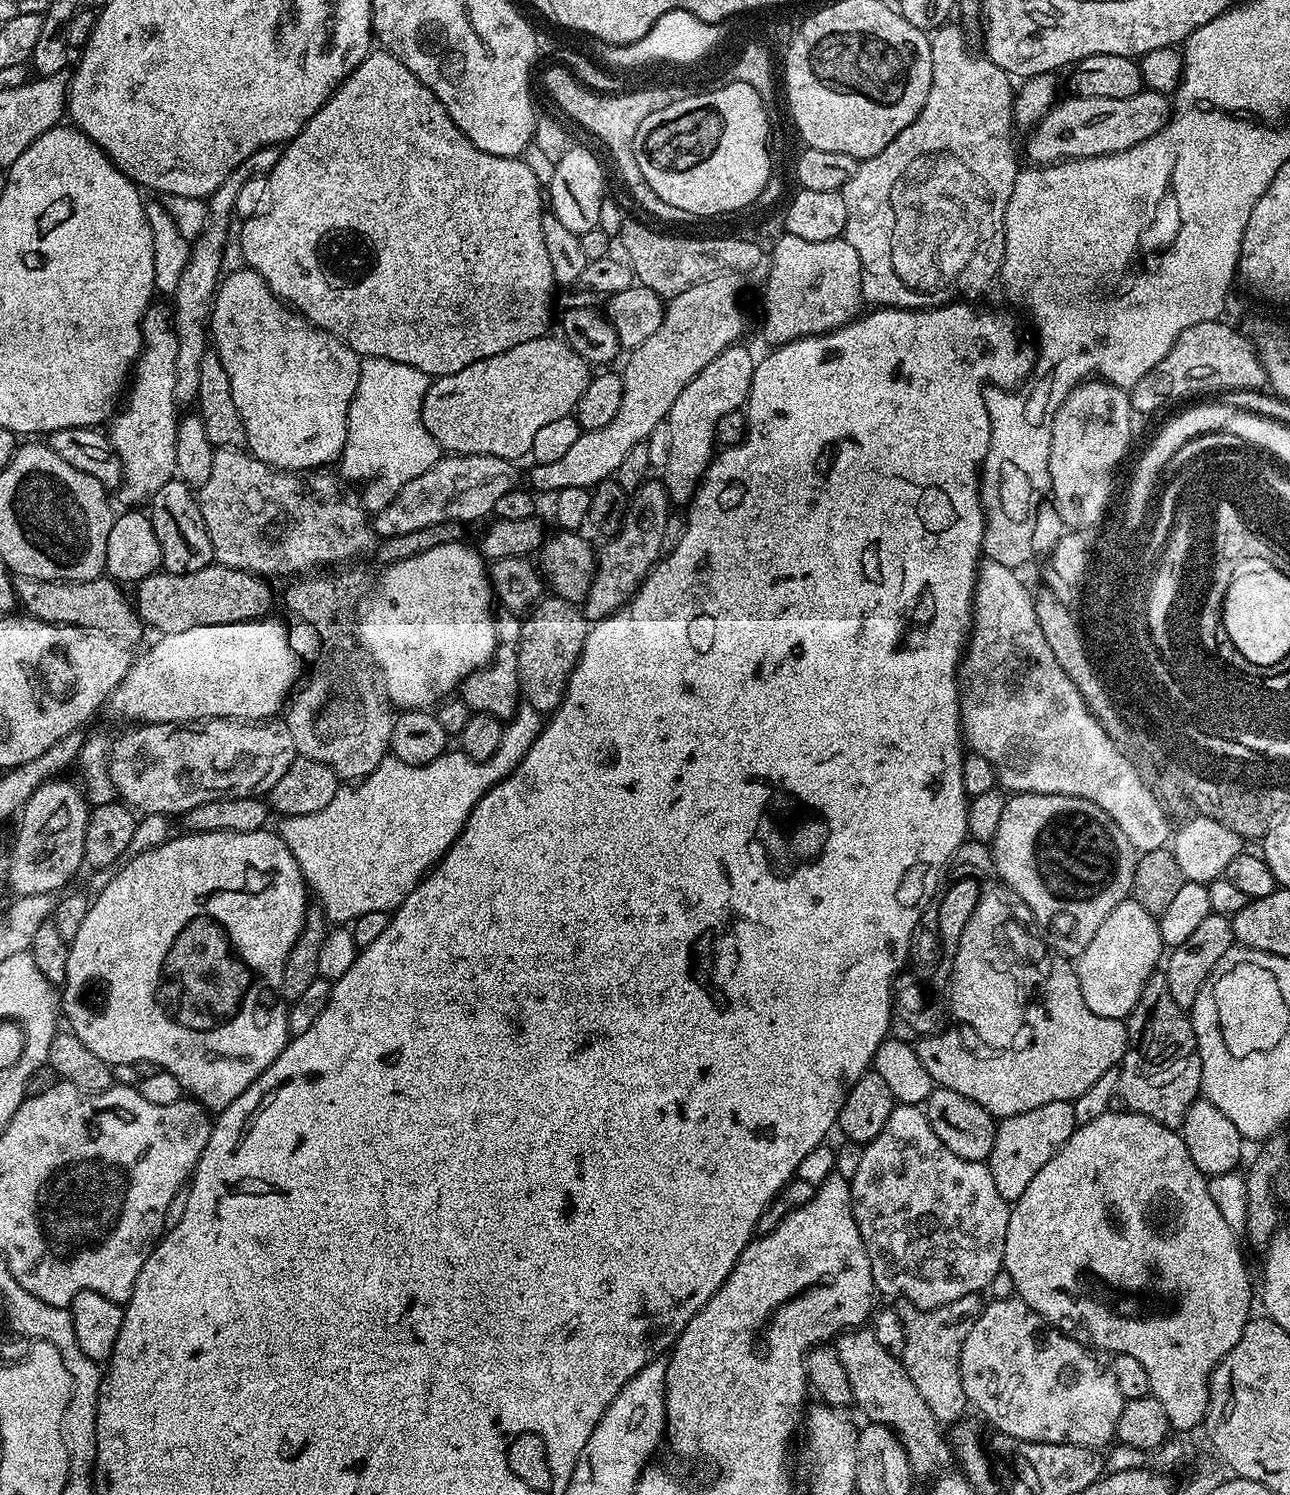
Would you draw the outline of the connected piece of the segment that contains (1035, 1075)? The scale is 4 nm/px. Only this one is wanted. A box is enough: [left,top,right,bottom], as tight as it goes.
[914,948,1129,1118]

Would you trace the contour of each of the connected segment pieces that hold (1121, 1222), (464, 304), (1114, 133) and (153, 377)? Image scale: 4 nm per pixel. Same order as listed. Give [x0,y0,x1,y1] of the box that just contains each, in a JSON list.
[[1003,1110,1252,1432],[239,50,557,378],[1024,90,1173,165],[106,306,178,506]]

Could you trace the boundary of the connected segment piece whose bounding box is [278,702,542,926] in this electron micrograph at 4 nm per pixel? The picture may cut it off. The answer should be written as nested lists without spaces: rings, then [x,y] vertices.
[[[527,702],[521,703],[511,721],[504,724],[502,746],[498,746],[494,758],[479,761],[465,752],[449,750],[434,762],[410,766],[389,754],[368,777],[339,788],[334,794],[334,802],[318,810],[318,814],[283,817],[279,821],[278,834],[282,842],[290,846],[290,854],[294,854],[311,893],[320,898],[319,907],[323,908],[329,921],[336,926],[348,926],[353,920],[362,918],[362,914],[395,912],[460,837],[460,831],[466,826],[476,803],[495,784],[519,768],[540,737],[541,727],[542,713]]]

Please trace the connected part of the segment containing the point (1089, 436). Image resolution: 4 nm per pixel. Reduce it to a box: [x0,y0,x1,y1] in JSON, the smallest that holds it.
[1050,378,1132,530]

